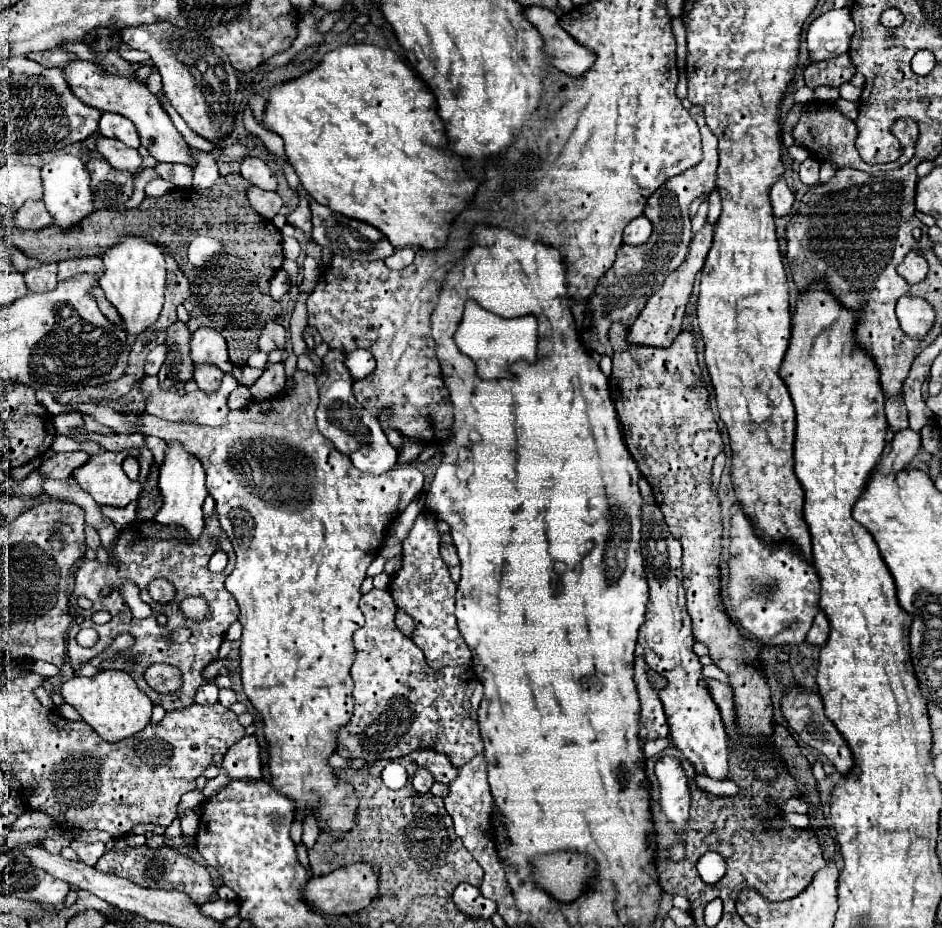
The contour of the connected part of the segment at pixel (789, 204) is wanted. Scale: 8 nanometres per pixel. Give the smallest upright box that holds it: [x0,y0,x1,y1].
[771,179,793,217]

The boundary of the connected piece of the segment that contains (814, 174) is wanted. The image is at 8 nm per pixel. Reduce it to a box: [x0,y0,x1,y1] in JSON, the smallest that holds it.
[799,159,819,185]

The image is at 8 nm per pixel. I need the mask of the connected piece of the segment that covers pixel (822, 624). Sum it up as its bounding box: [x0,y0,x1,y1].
[807,611,829,647]

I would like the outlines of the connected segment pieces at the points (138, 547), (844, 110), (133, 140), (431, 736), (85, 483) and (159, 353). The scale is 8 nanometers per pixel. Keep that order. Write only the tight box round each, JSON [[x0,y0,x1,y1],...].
[[67,515,239,711],[834,98,859,121],[99,113,141,149],[337,589,483,769],[73,451,141,507],[145,345,167,375]]

